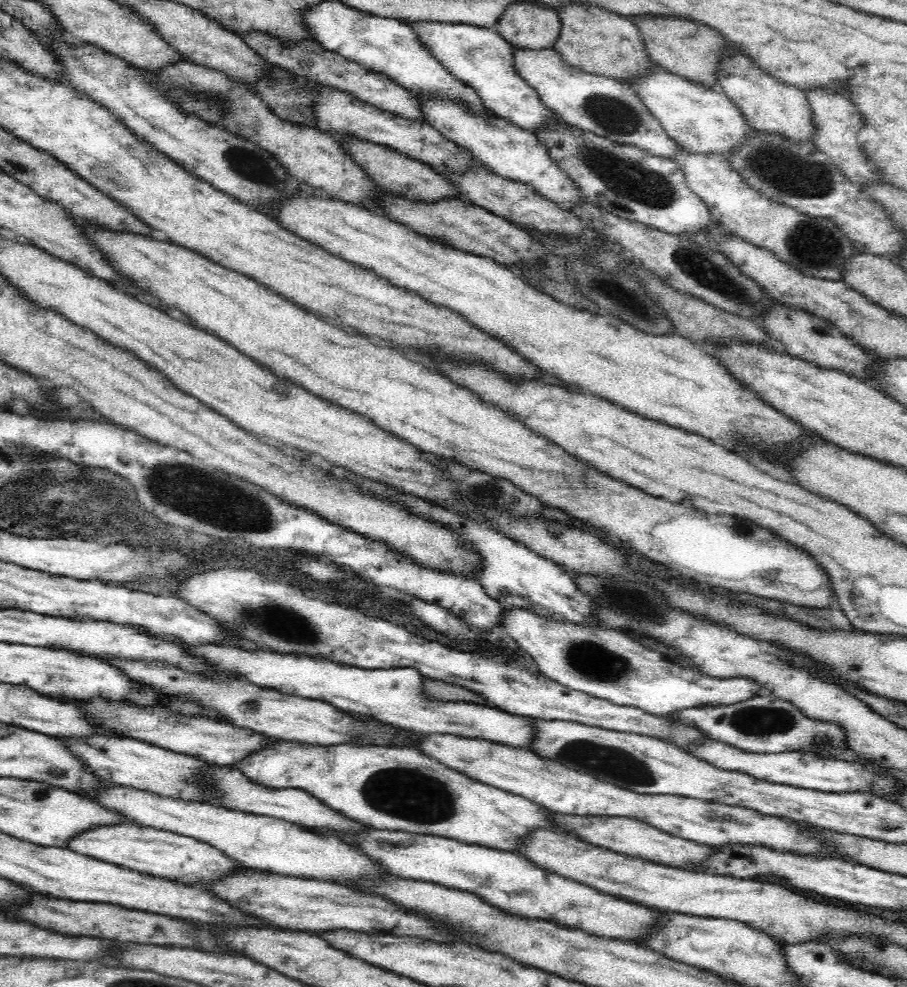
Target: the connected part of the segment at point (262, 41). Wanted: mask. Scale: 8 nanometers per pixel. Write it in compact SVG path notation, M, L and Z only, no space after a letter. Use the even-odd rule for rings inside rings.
M232 31L251 49L256 52L264 61L272 63L276 67L292 72L292 75L306 77L312 83L318 83L346 93L354 95L358 100L371 104L380 110L386 110L392 114L407 118L424 121L424 115L416 103L412 94L399 86L389 77L381 73L374 73L361 64L352 62L342 56L322 49L314 40L305 39L302 41L290 41L266 35L258 31Z

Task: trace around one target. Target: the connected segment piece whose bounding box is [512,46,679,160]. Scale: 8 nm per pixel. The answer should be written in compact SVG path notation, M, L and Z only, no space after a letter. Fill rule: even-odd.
M513 46L512 65L518 76L536 92L542 104L570 126L608 137L617 144L632 145L664 159L672 160L679 150L677 143L666 135L662 125L638 99L632 86L568 66L554 48L532 50Z

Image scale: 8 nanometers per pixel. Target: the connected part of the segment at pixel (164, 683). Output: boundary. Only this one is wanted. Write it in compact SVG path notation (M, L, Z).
M100 657L100 660L108 661L112 666L123 670L130 680L149 686L157 690L163 696L179 696L179 698L189 698L190 702L199 702L211 710L217 710L222 716L225 716L234 726L249 728L254 732L271 737L280 741L296 741L301 745L318 745L322 747L336 746L341 744L349 745L370 745L374 747L416 747L419 748L421 738L425 737L418 732L404 730L391 724L385 724L379 720L361 720L358 715L344 712L336 708L333 704L322 700L312 700L300 696L287 695L277 690L264 689L248 681L231 680L225 683L218 683L200 675L186 673L176 667L160 665L160 663L146 663L146 661L126 661L114 659L114 657Z

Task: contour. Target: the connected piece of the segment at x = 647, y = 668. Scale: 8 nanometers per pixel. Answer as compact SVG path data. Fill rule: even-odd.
M500 604L500 626L504 632L510 637L512 640L516 641L518 647L522 648L522 650L526 650L526 653L530 654L536 662L539 671L539 674L548 677L548 679L562 684L562 686L568 687L575 691L583 692L584 694L594 696L596 698L607 700L612 702L612 704L616 704L618 706L629 706L636 707L644 712L650 713L651 715L670 715L676 714L679 711L683 711L684 709L690 708L702 708L702 707L721 707L721 706L732 706L736 703L746 702L749 699L754 699L758 697L764 696L764 694L769 693L766 688L762 688L757 682L754 682L751 678L714 678L708 675L702 674L699 669L696 667L690 668L689 666L680 666L675 661L672 661L666 656L660 654L657 650L652 650L647 646L640 645L636 643L633 639L630 639L624 632L620 630L602 628L598 626L588 626L587 624L580 624L579 622L560 622L559 620L548 620L547 618L543 618L543 616L538 616L538 614L534 614L525 608L518 608L517 606L503 606Z

